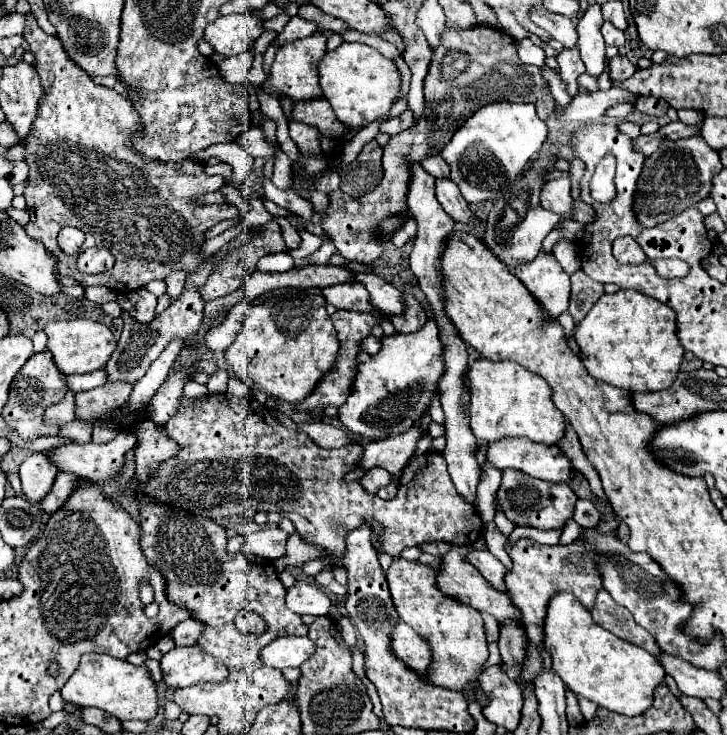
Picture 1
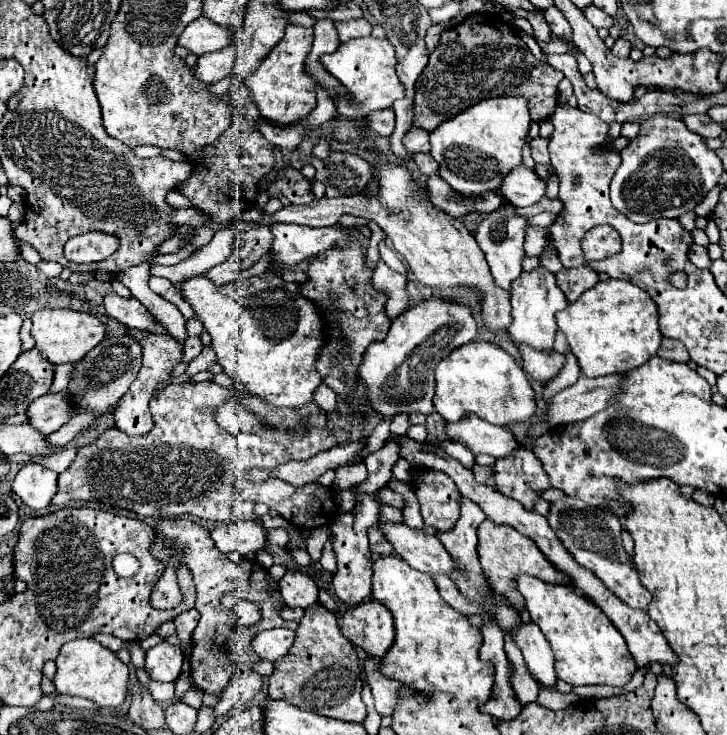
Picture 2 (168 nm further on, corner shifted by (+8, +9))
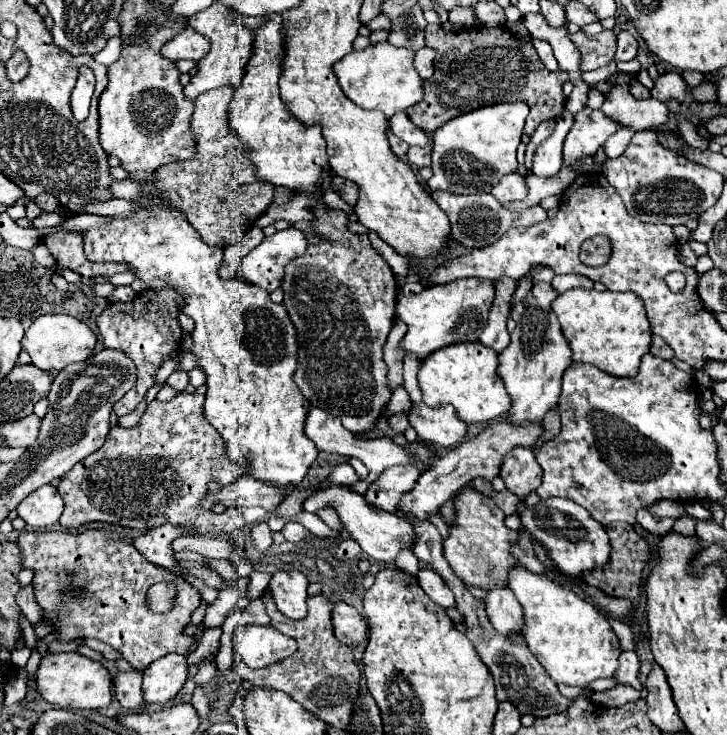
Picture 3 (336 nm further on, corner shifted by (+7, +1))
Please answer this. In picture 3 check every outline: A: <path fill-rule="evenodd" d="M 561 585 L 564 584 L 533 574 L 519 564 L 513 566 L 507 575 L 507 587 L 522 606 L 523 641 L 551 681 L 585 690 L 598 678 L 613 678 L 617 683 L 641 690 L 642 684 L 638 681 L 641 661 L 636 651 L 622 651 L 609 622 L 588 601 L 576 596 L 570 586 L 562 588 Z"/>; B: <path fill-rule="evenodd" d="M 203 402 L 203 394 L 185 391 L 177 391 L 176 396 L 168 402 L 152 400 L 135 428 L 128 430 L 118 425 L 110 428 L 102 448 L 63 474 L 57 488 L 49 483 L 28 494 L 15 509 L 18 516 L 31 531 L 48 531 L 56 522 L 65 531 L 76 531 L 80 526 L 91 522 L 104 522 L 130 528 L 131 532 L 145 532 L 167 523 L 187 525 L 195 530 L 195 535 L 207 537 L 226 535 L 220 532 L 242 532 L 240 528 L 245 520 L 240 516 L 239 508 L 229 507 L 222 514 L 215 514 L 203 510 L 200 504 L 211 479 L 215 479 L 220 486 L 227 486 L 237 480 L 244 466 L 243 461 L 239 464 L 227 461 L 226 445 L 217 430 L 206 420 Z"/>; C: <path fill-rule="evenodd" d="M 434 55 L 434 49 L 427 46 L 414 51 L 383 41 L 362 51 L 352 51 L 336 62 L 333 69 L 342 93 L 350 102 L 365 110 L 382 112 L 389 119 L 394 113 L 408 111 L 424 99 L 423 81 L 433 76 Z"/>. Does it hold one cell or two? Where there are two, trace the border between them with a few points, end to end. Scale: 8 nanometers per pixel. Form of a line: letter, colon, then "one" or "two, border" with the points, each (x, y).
A: two, border (623, 651), (618, 656), (618, 667), (613, 677)
B: two, border (57, 488), (63, 503), (62, 511), (58, 518), (59, 521)
C: two, border (417, 51), (412, 63), (423, 80)

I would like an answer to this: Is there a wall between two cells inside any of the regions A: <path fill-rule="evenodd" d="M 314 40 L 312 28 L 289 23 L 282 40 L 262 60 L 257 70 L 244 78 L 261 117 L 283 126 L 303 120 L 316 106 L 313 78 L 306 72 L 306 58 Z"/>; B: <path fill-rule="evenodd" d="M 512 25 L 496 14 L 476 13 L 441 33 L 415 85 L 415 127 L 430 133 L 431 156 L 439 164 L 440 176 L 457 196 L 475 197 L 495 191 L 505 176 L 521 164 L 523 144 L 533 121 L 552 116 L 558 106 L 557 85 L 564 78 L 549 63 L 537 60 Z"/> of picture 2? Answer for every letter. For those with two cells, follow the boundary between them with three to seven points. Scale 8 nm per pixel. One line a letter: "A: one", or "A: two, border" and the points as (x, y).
A: one
B: two, border (529, 107), (520, 95), (499, 95), (481, 99), (443, 121), (430, 133)

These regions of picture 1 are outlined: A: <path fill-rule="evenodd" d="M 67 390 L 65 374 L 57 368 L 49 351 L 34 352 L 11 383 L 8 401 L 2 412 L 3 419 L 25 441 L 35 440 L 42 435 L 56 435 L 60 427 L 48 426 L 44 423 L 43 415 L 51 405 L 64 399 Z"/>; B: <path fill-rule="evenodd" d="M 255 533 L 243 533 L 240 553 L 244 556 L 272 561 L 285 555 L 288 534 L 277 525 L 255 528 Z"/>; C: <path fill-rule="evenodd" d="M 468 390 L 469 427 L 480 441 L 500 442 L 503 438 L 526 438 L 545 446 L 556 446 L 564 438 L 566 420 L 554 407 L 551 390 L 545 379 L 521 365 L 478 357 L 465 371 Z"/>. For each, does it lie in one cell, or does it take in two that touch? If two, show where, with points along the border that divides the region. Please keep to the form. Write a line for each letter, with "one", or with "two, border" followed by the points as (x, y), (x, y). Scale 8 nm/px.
A: one
B: one
C: one

